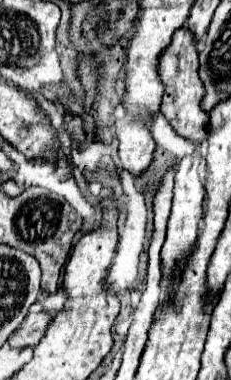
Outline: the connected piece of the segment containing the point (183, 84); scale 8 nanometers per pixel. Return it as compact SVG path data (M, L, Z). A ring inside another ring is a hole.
M185 28L177 30L173 34L173 42L169 50L161 54L159 60L159 78L165 84L165 94L163 94L163 104L161 104L161 114L169 120L169 124L175 128L175 132L183 138L187 138L193 144L205 142L207 134L205 124L207 124L207 114L201 110L201 98L205 94L205 88L199 80L197 68L199 68L199 52L197 52L197 42L193 40L193 34L187 32Z

